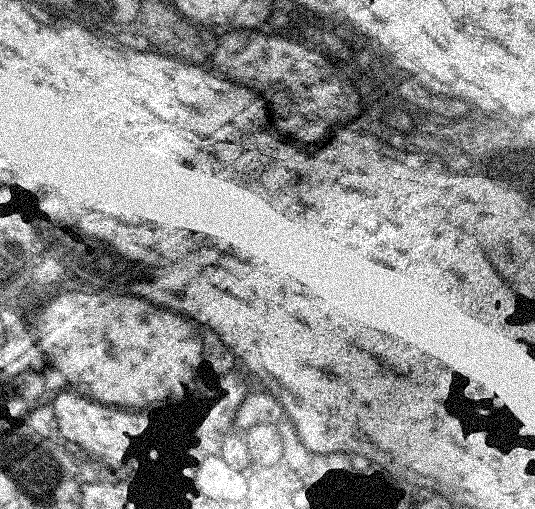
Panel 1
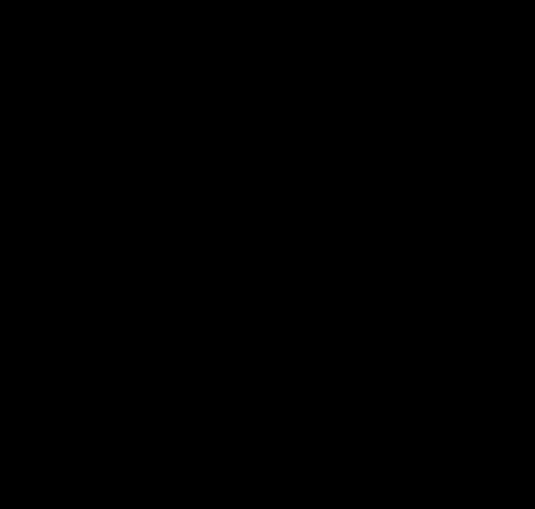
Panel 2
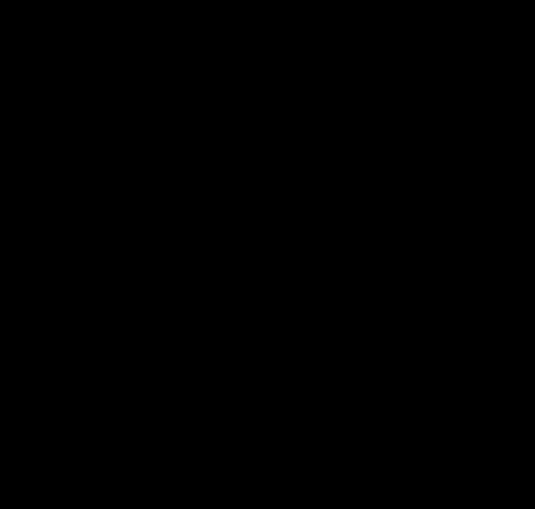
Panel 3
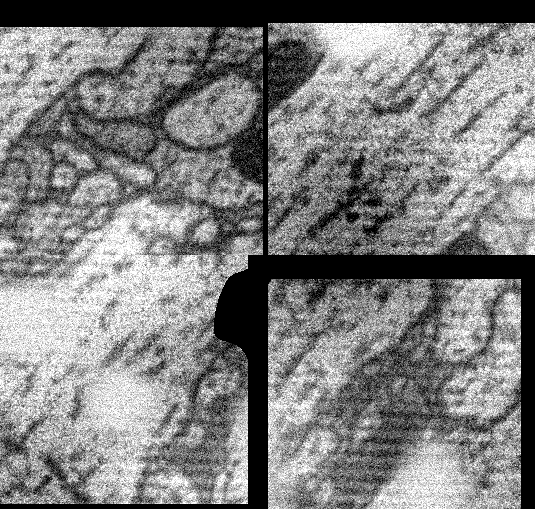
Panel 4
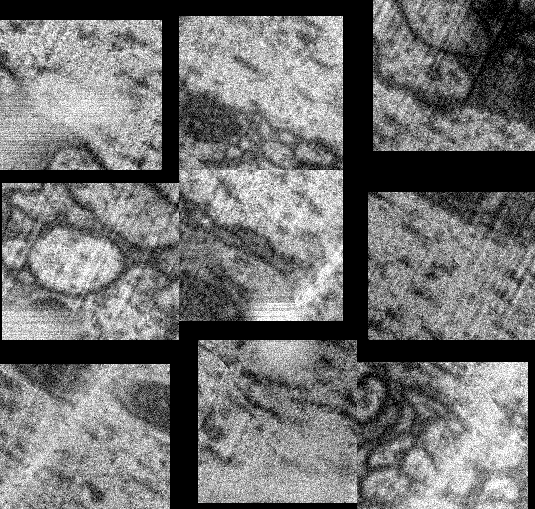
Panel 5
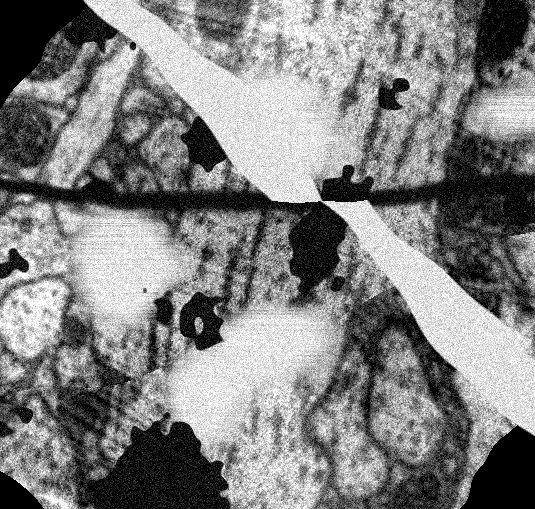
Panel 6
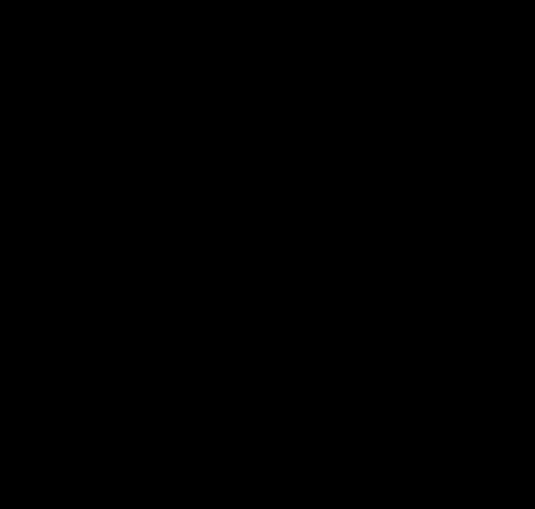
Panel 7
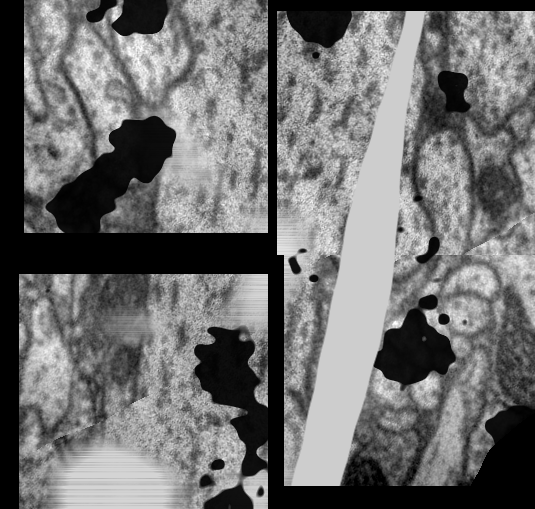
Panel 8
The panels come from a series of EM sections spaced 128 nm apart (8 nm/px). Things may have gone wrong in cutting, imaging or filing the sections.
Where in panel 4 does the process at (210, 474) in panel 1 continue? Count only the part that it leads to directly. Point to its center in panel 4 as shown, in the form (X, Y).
(95, 189)

